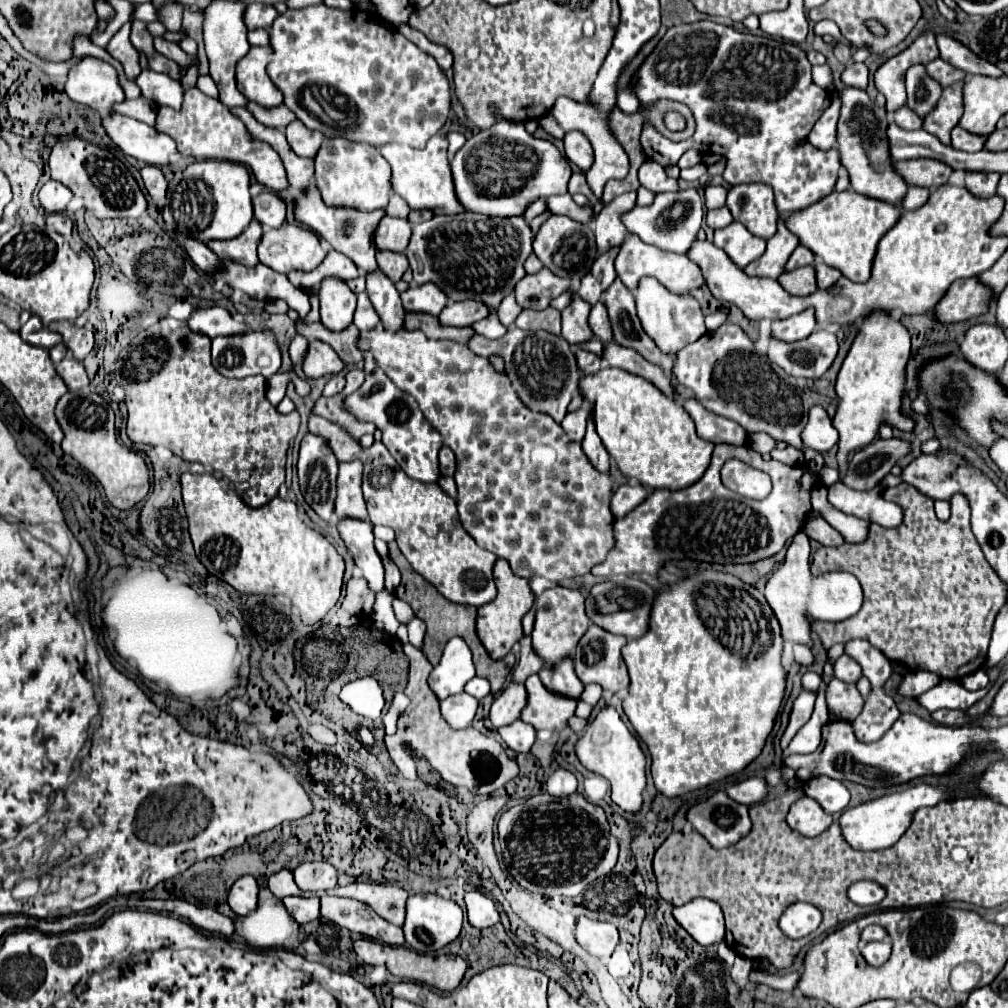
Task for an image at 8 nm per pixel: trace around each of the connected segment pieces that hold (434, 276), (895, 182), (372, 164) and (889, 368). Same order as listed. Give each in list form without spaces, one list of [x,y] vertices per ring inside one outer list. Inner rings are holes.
[[[469,210],[455,216],[435,216],[429,222],[415,224],[407,246],[407,258],[413,268],[415,284],[435,282],[449,300],[477,298],[497,308],[525,276],[523,262],[533,252],[533,230],[521,216],[489,218]]]
[[[843,88],[841,90],[841,116],[837,124],[837,150],[841,164],[849,172],[851,188],[863,196],[901,204],[901,198],[905,198],[907,182],[899,176],[899,172],[893,168],[891,156],[889,156],[889,140],[887,140],[887,112],[885,108],[879,108],[865,90],[857,88]]]
[[[325,138],[315,156],[315,182],[317,182],[317,188],[321,190],[323,200],[329,206],[351,206],[359,210],[375,210],[375,208],[387,206],[389,194],[391,194],[389,176],[391,176],[391,168],[387,160],[379,154],[375,146],[365,142],[351,142],[347,138]]]
[[[873,310],[861,320],[859,332],[851,344],[847,358],[837,376],[835,392],[839,396],[839,408],[833,418],[833,426],[839,432],[839,476],[847,474],[847,454],[861,450],[869,444],[879,430],[881,422],[887,422],[899,430],[913,430],[913,420],[901,414],[901,396],[905,384],[905,364],[909,360],[909,332],[901,320],[883,310]]]

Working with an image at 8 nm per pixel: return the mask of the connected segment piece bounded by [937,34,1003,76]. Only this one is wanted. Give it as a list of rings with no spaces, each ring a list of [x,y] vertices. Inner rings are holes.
[[[937,34],[937,46],[939,46],[941,58],[945,62],[949,62],[955,68],[961,68],[969,74],[989,74],[989,76],[1001,76],[1003,74],[997,66],[979,58],[977,54],[973,54],[973,50],[969,50],[959,40],[949,38],[947,34]]]

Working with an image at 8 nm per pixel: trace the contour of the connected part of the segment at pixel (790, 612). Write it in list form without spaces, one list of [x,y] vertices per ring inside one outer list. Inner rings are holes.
[[[797,534],[787,548],[785,562],[769,576],[765,586],[765,598],[773,608],[785,642],[811,646],[811,624],[809,620],[845,620],[857,614],[863,602],[863,592],[859,580],[849,572],[827,572],[813,576],[809,570],[809,538],[807,534]]]

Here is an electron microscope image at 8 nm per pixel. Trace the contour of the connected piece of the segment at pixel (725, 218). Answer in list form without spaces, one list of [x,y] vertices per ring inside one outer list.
[[[721,206],[721,208],[717,208],[717,210],[709,210],[709,214],[707,214],[707,224],[709,224],[709,228],[725,228],[725,226],[729,226],[733,222],[733,216],[729,214],[729,208],[727,206]]]

